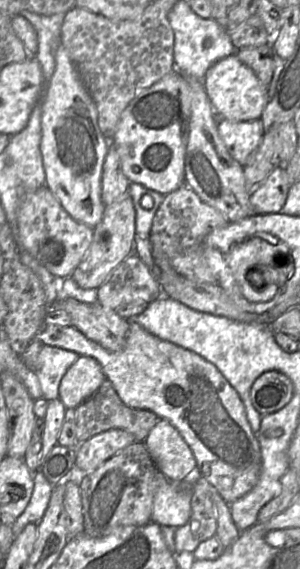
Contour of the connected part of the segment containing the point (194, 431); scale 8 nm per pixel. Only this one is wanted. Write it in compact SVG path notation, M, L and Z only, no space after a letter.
M130 321L125 347L118 352L103 348L72 325L44 325L36 339L44 345L94 358L126 406L150 410L160 419L168 420L179 431L196 459L195 476L207 479L228 504L247 494L257 484L262 470L261 450L257 435L248 422L245 406L217 367L197 353L154 336L134 321Z

